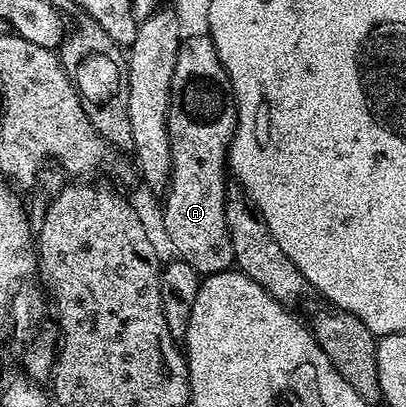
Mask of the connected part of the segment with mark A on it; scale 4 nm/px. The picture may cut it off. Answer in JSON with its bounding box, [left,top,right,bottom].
[161,36,237,276]

